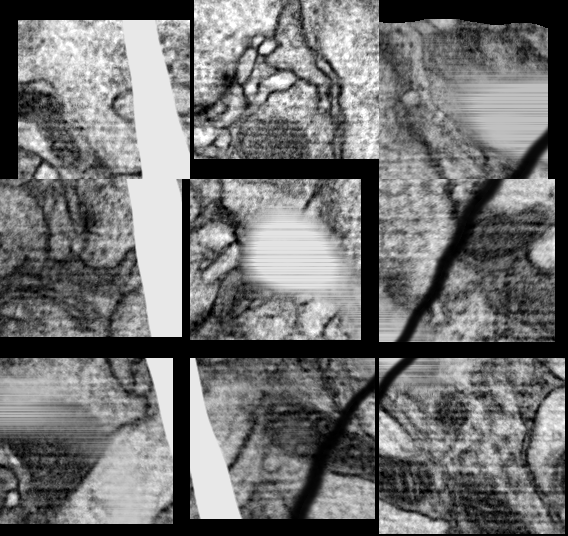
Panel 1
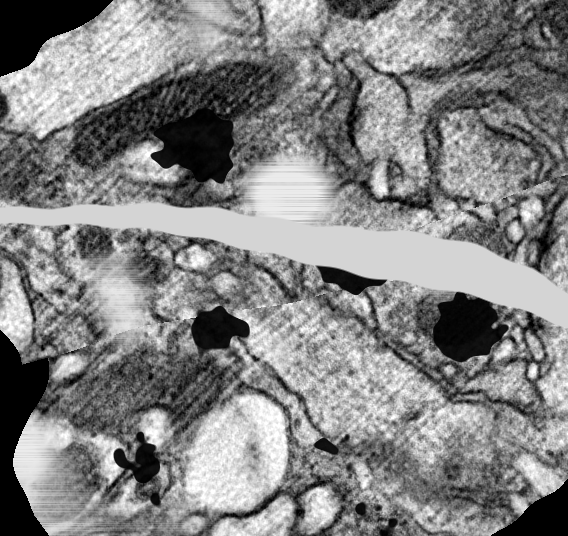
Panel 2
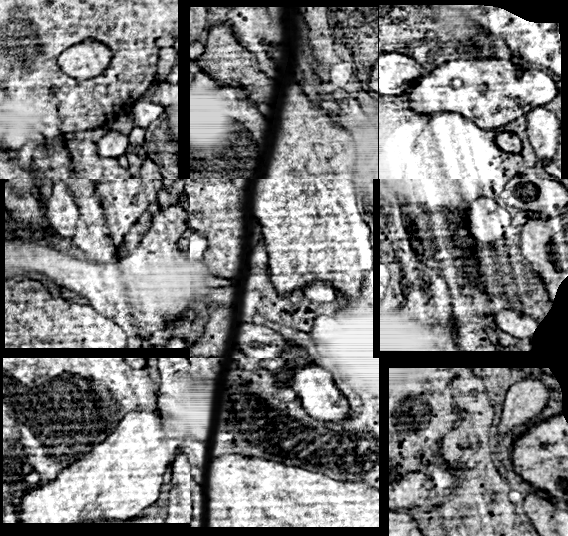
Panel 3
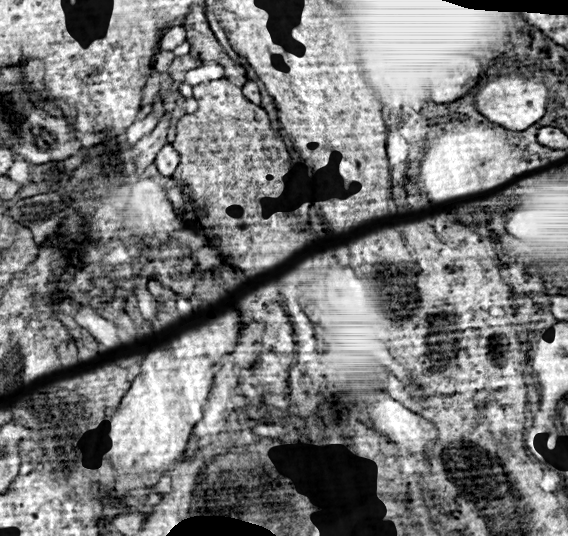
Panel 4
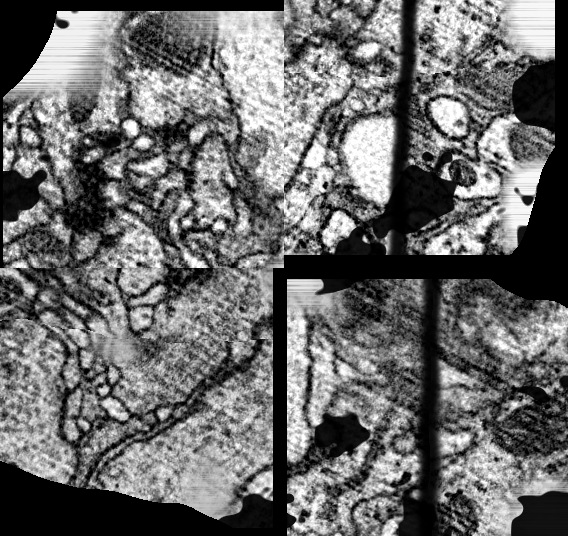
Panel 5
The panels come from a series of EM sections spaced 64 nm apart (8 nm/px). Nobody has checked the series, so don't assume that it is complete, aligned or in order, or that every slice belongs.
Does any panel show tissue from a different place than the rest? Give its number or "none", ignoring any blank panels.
none

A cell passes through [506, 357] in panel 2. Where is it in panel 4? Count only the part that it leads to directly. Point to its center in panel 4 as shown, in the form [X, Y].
[209, 70]

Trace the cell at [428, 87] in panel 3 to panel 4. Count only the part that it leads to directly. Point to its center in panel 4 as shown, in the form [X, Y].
[517, 104]

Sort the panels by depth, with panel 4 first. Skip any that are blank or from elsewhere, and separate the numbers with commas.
4, 5, 1, 2, 3

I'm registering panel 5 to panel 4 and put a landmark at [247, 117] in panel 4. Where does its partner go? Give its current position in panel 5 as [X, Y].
[170, 389]

